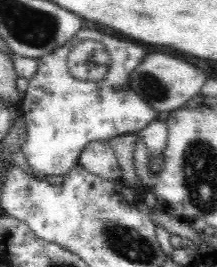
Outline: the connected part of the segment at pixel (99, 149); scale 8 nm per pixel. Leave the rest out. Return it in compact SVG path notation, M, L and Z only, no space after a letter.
M108 142L88 143L79 157L78 164L89 173L107 181L117 181L122 177L118 159Z

